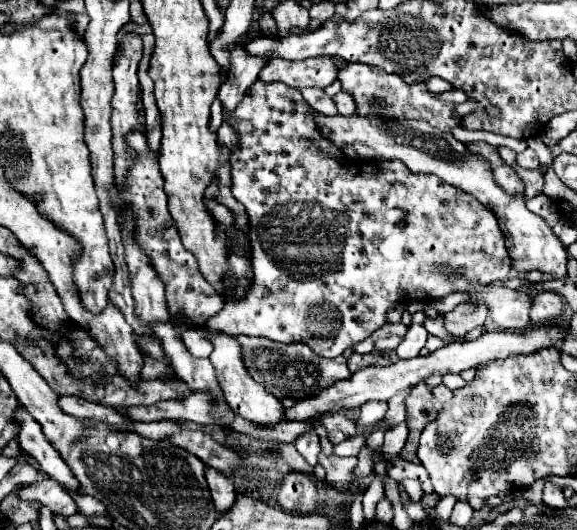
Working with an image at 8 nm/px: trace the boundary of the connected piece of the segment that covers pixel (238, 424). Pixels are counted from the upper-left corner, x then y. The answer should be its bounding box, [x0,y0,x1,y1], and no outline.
[235,415,311,443]

